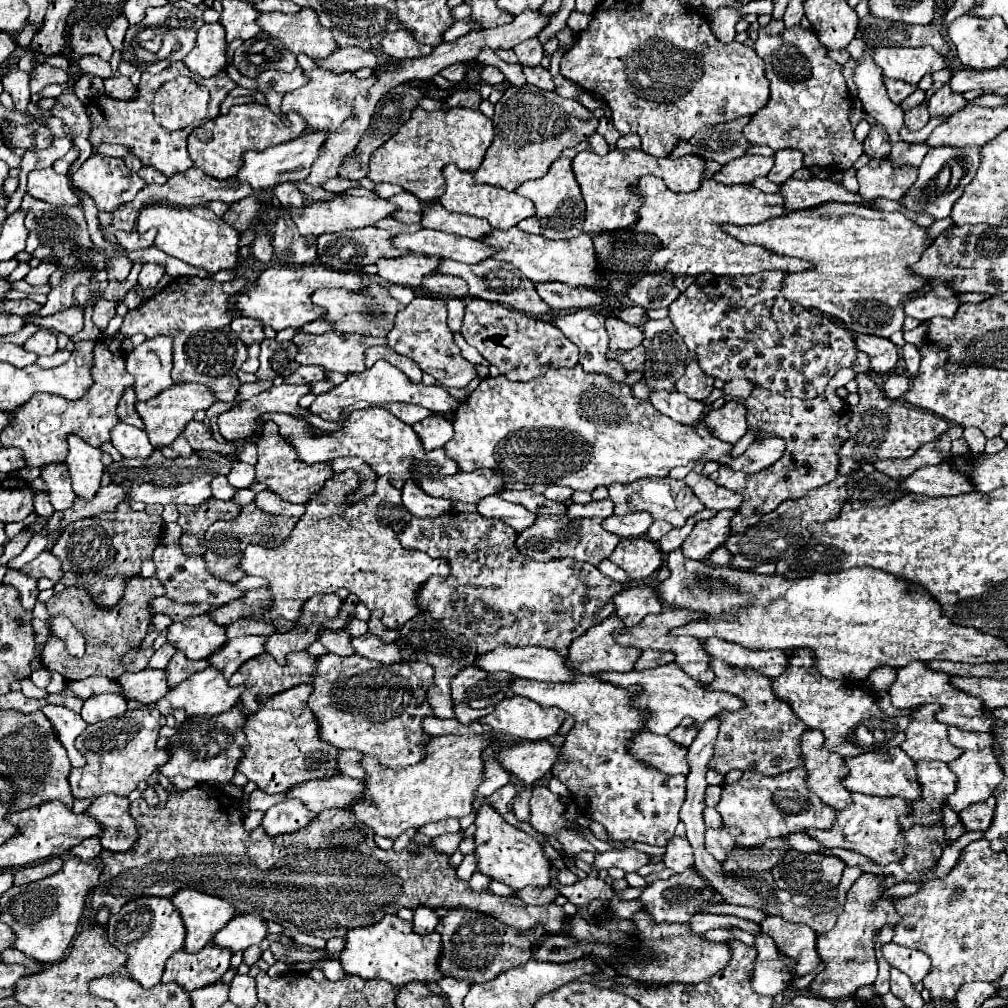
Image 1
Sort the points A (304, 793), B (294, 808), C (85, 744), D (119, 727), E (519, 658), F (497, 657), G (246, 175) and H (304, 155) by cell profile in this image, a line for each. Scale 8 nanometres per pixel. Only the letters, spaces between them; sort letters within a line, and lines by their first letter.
A
B
C D
E F
G H

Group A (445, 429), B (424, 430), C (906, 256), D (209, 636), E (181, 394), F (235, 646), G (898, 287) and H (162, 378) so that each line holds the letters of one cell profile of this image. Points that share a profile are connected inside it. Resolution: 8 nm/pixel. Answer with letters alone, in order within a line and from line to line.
A B
C G
D
E
F
H

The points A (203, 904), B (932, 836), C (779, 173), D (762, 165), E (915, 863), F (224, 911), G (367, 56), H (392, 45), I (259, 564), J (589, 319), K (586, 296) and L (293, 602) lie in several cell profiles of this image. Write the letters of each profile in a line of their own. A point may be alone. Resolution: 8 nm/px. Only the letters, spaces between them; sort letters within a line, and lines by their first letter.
A F
B E
C
D
G
H
I L
J
K

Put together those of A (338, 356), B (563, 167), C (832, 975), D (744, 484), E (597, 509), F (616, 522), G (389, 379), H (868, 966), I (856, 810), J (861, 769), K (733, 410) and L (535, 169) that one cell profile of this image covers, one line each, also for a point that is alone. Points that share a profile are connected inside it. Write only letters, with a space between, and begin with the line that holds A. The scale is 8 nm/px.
A
B
C H
D
E
F
G
I
J
K
L

